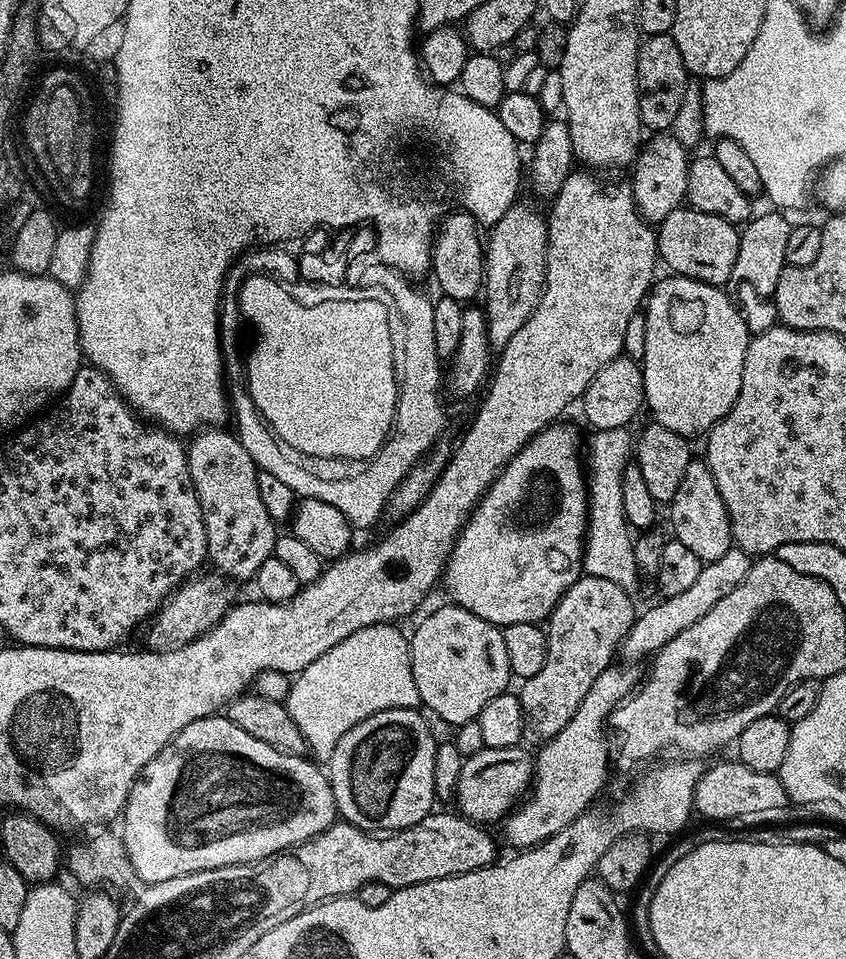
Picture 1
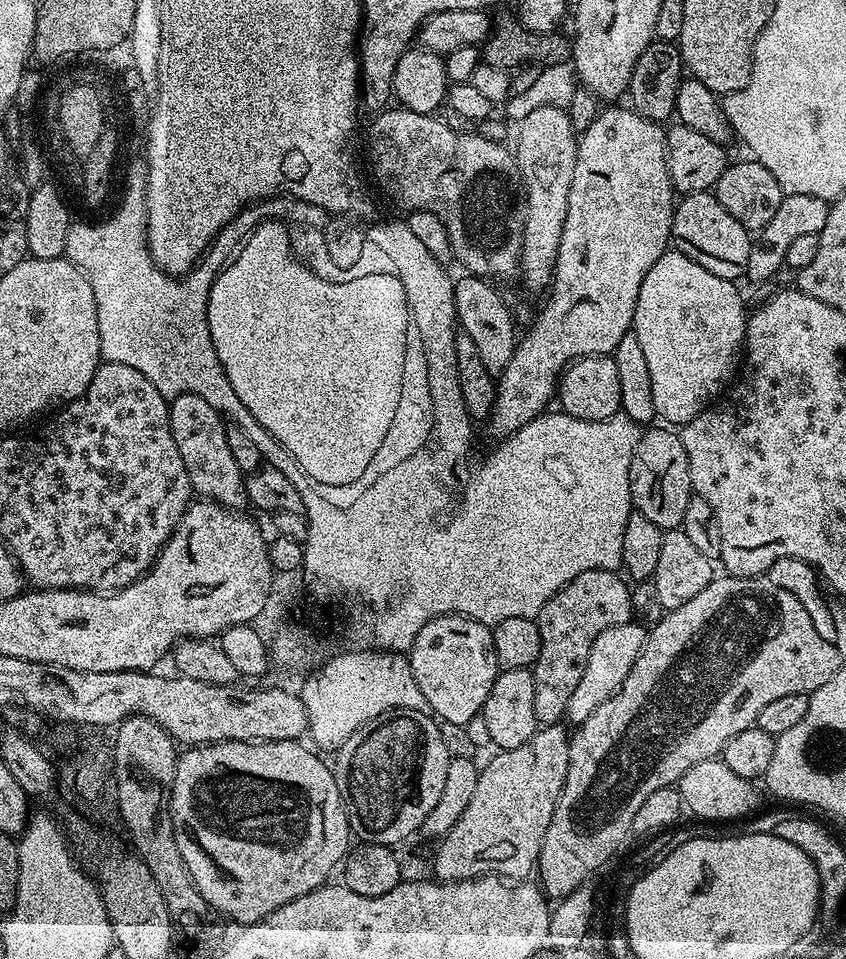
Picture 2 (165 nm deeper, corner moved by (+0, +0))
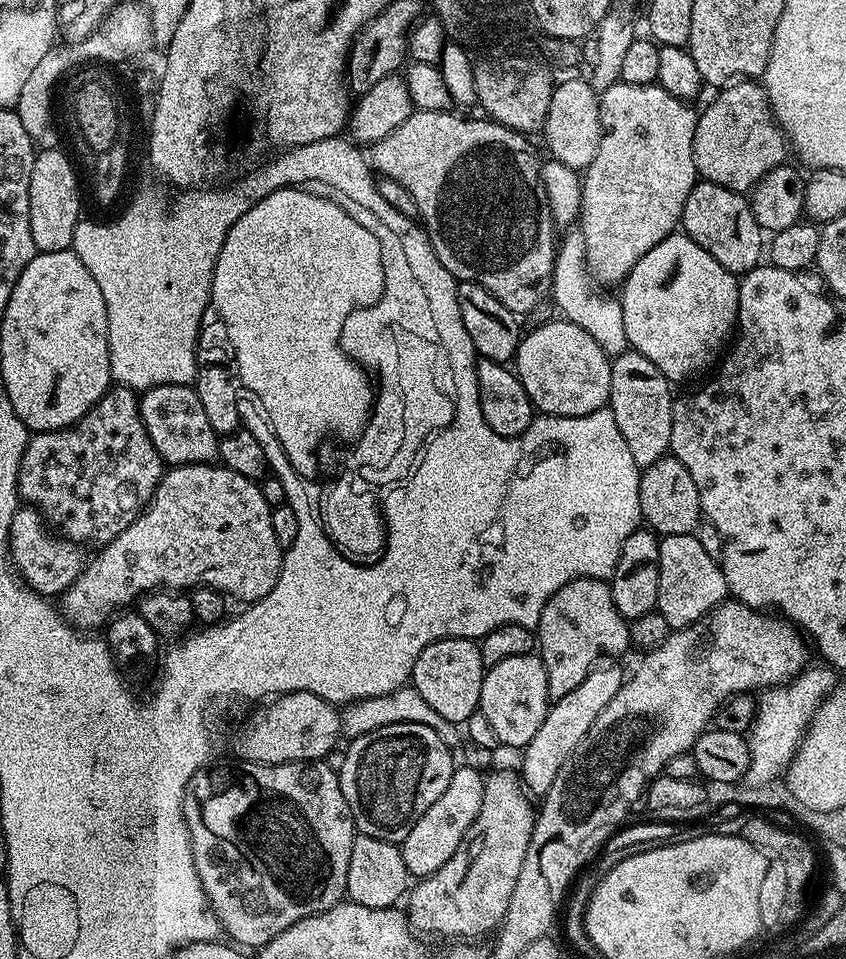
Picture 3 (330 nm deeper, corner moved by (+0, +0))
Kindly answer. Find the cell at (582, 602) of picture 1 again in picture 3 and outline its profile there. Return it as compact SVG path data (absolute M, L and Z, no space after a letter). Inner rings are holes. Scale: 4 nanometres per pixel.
M585 576L566 582L553 594L534 631L540 661L546 666L549 701L573 692L582 678L597 667L599 656L620 656L630 648L630 624L614 606L611 583Z

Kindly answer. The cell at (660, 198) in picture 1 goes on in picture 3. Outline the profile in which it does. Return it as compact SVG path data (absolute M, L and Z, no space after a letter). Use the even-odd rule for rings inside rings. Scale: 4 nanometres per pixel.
M751 79L737 80L720 92L696 118L694 166L700 180L709 180L741 194L755 188L770 170L785 163L790 145L780 130L763 87Z

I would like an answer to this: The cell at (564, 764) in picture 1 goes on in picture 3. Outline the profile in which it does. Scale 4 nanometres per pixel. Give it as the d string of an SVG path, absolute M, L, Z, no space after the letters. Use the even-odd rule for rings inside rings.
M515 771L512 772L496 772L493 776L489 775L484 782L484 793L482 794L482 810L478 810L478 818L474 818L474 822L470 826L470 830L465 834L464 840L458 846L458 850L454 850L454 854L450 854L450 859L446 862L446 866L438 866L438 870L434 870L434 874L417 879L411 885L410 891L406 896L406 915L408 923L412 925L417 933L425 934L429 932L432 936L452 936L448 938L459 938L464 942L472 942L477 938L475 936L484 936L495 933L504 921L506 914L506 906L510 906L510 894L514 894L514 886L518 882L518 873L522 870L522 858L526 858L526 846L530 846L530 834L532 833L532 825L534 823L534 804L530 799L529 793L526 791L519 775Z

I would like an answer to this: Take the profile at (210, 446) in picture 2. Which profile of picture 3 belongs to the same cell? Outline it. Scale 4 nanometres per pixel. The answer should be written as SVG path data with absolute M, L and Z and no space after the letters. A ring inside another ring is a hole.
M163 384L147 388L139 397L142 426L146 426L146 434L150 434L150 442L154 442L154 450L164 459L165 465L178 464L210 464L217 459L220 441L214 426L206 419L206 409L198 399L195 387L186 384Z

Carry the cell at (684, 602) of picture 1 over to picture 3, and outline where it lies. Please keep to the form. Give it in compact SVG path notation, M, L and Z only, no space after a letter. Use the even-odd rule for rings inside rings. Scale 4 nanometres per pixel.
M597 666L586 674L586 678L582 678L582 683L573 692L549 703L546 718L542 726L538 726L538 734L534 734L534 738L530 738L530 742L523 748L524 761L518 767L518 775L525 789L533 797L542 798L548 793L554 778L558 778L558 770L562 770L578 742L586 738L586 730L594 726L598 714L610 706L610 698L618 694L625 679L626 672L620 668Z

